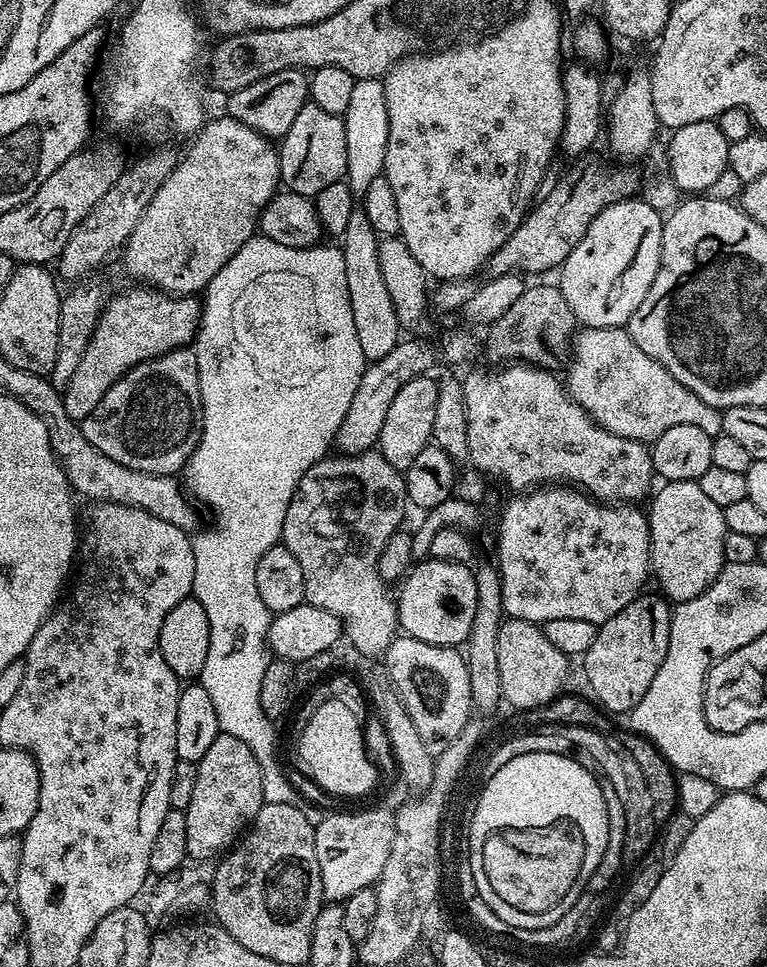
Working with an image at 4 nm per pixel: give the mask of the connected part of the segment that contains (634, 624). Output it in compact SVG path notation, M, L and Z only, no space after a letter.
M655 595L635 596L626 607L618 610L618 614L614 614L614 618L599 625L594 638L594 646L590 646L590 650L586 650L583 654L582 663L584 663L584 676L588 679L588 688L596 695L595 703L605 713L627 714L632 711L634 706L638 706L638 702L642 702L646 690L650 690L650 682L654 682L654 674L658 674L658 666L662 666L662 658L666 658L666 646L670 646L672 608L663 595Z

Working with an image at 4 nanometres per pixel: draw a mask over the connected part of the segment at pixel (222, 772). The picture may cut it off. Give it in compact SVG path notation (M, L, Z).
M223 734L214 738L210 750L206 750L206 754L202 754L196 764L194 798L190 798L190 806L183 809L186 818L186 850L193 861L215 861L241 839L242 833L264 805L263 777L258 758L254 758L246 742L238 742L238 738Z

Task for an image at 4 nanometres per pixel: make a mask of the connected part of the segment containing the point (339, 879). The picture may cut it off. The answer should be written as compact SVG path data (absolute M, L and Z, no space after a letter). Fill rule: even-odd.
M372 808L369 812L336 812L333 816L325 815L316 830L316 857L318 858L318 874L322 878L322 894L328 902L342 902L363 888L371 888L382 874L382 866L386 866L386 858L390 858L390 846L394 842L395 815L384 808Z

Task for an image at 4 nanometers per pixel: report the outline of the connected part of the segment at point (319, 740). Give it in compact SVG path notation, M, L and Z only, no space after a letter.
M334 699L322 702L318 710L314 710L314 715L306 726L299 729L296 740L296 756L300 759L300 768L321 788L324 792L329 792L332 796L364 796L375 784L378 784L378 773L376 765L372 763L369 745L364 745L364 724L360 721L360 716L355 712L353 705Z

